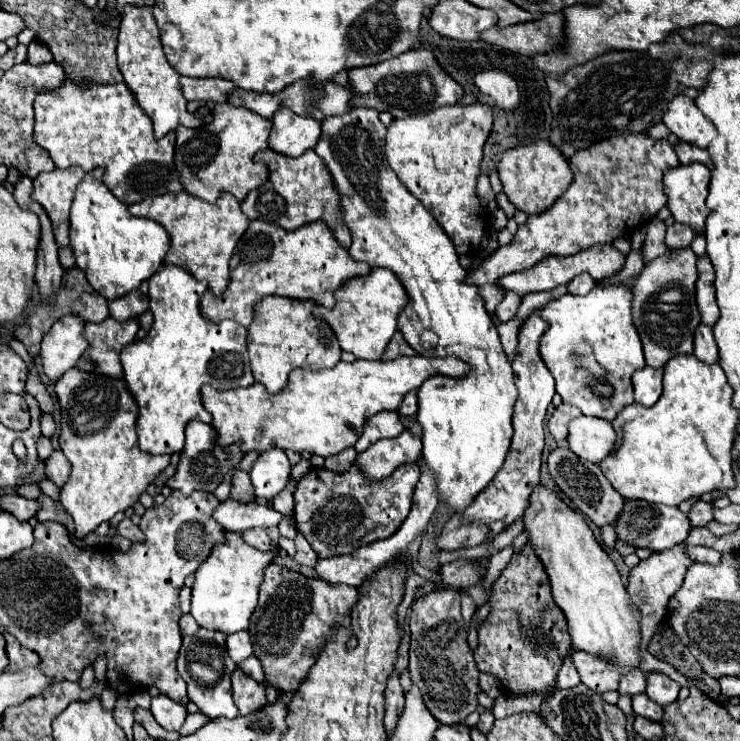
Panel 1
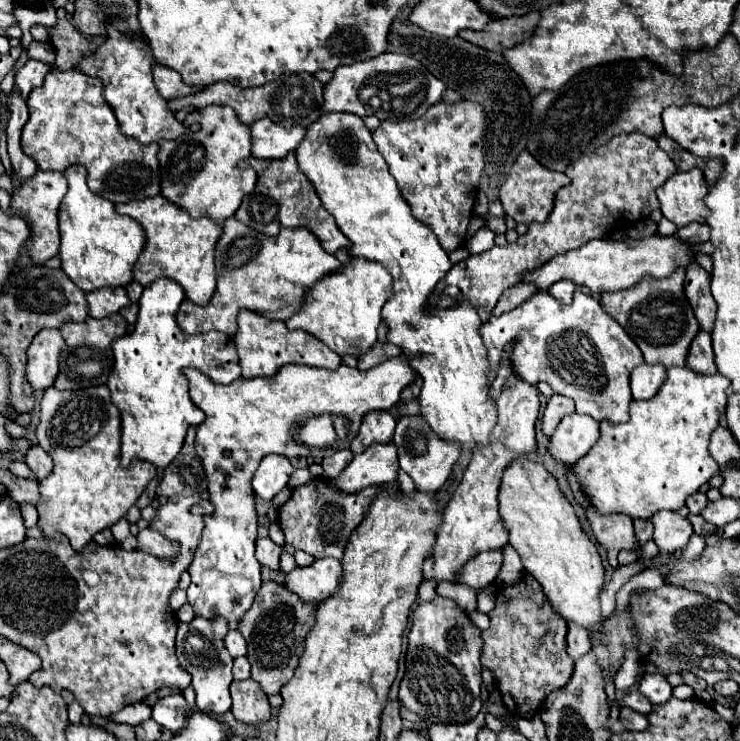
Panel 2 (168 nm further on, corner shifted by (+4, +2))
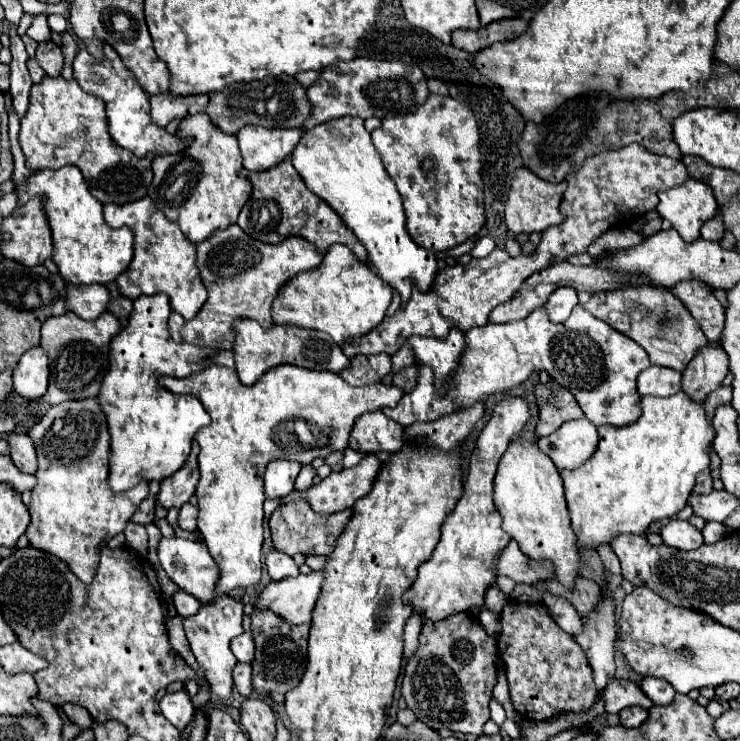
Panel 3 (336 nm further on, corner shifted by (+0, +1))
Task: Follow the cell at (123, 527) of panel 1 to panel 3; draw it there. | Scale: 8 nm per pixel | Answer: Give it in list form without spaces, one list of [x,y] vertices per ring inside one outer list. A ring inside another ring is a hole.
[[[163,536],[159,540],[157,546],[157,556],[159,556],[159,564],[161,568],[167,572],[167,576],[185,592],[189,592],[191,596],[195,596],[197,600],[201,600],[203,604],[207,604],[213,598],[213,588],[217,584],[219,578],[219,570],[215,560],[211,560],[211,554],[207,552],[207,546],[203,542],[193,542],[193,540],[185,540],[179,536],[167,538]]]

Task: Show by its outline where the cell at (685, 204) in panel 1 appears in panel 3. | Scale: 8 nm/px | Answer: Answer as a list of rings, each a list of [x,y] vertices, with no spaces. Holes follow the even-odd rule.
[[[687,178],[683,184],[659,192],[657,212],[671,222],[683,240],[697,240],[705,220],[715,218],[717,200],[709,184]]]

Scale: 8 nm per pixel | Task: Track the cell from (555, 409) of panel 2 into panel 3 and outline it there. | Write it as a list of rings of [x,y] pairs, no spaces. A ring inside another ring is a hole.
[[[551,380],[549,384],[537,384],[535,394],[539,404],[539,424],[537,424],[539,436],[549,436],[563,422],[583,416],[583,410],[579,408],[571,392],[561,388],[555,380]]]

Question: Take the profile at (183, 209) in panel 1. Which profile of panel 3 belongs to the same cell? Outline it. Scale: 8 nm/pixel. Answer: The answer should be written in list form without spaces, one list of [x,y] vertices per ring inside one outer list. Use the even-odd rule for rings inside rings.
[[[149,196],[131,204],[105,204],[103,214],[113,228],[127,224],[135,234],[135,256],[131,266],[117,278],[119,290],[133,300],[141,294],[165,292],[171,298],[171,308],[191,320],[207,300],[207,290],[203,288],[203,280],[199,280],[195,242],[187,240],[179,224],[167,220]]]

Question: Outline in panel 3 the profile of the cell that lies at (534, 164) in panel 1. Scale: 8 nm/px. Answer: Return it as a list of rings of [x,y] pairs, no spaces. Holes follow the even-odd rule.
[[[521,166],[515,170],[515,176],[511,180],[511,190],[509,190],[509,198],[505,204],[505,224],[513,234],[531,234],[531,232],[543,232],[553,224],[561,224],[563,218],[559,214],[559,204],[561,204],[561,196],[567,188],[567,182],[547,182],[539,176],[535,176],[529,168]]]

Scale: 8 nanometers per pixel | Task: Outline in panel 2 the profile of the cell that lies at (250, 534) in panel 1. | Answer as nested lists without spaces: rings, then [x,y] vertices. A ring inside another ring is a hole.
[[[269,537],[257,539],[257,561],[259,561],[261,565],[273,569],[273,571],[281,569],[281,565],[279,565],[281,551],[283,551],[283,547],[277,545],[277,543],[273,543]]]

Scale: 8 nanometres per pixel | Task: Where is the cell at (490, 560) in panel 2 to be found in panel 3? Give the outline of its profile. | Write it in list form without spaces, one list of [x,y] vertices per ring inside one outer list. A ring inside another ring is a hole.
[[[515,540],[509,542],[509,546],[503,548],[503,552],[497,556],[493,566],[495,576],[509,576],[515,582],[533,584],[535,580],[547,580],[551,578],[551,564],[533,562],[529,560],[517,546]]]

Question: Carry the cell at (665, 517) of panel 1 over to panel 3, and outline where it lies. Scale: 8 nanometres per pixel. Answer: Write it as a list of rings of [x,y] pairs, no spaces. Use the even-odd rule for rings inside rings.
[[[673,518],[667,526],[663,526],[659,534],[663,538],[663,544],[671,548],[679,548],[679,550],[695,550],[703,544],[701,532],[689,522],[677,520],[677,518]]]

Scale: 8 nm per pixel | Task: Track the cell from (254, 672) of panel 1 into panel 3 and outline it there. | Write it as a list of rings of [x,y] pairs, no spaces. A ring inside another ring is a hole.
[[[237,664],[233,670],[233,680],[237,690],[243,696],[251,696],[251,666],[249,664]]]

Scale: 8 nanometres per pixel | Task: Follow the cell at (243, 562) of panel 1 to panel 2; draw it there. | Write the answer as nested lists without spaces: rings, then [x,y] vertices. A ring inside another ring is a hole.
[[[401,355],[363,373],[347,365],[341,365],[337,371],[287,365],[273,377],[241,377],[229,385],[213,383],[195,369],[185,369],[185,377],[189,379],[193,403],[207,415],[197,427],[195,451],[205,469],[209,501],[215,507],[213,515],[205,517],[203,537],[189,565],[191,585],[187,589],[187,599],[195,615],[205,619],[221,615],[229,621],[231,629],[237,629],[237,621],[251,607],[261,587],[261,563],[255,559],[258,515],[251,487],[253,473],[261,459],[269,453],[279,453],[289,459],[325,457],[333,449],[309,449],[295,441],[299,421],[323,413],[341,415],[349,419],[347,439],[353,439],[363,415],[369,411],[389,411],[399,401],[403,387],[413,383],[415,371],[409,359]]]

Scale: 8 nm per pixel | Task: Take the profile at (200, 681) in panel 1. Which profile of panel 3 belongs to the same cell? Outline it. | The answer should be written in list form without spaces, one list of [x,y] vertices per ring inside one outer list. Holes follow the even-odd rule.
[[[223,596],[213,604],[203,604],[195,616],[185,618],[185,634],[191,646],[193,656],[197,658],[199,668],[205,674],[205,680],[211,686],[211,692],[221,700],[231,698],[233,692],[233,668],[237,664],[233,652],[229,650],[231,638],[243,632],[243,604],[231,596]]]

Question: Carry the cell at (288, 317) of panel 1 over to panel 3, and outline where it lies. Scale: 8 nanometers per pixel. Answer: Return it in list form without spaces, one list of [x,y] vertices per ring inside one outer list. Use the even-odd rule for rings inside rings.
[[[235,320],[237,338],[233,344],[235,352],[235,366],[237,376],[243,384],[255,384],[269,368],[275,368],[279,364],[293,364],[301,368],[311,370],[331,370],[341,372],[347,368],[349,358],[343,354],[343,350],[331,340],[331,336],[315,330],[295,328],[295,326],[277,326],[273,324],[269,330],[263,330],[257,320]]]

